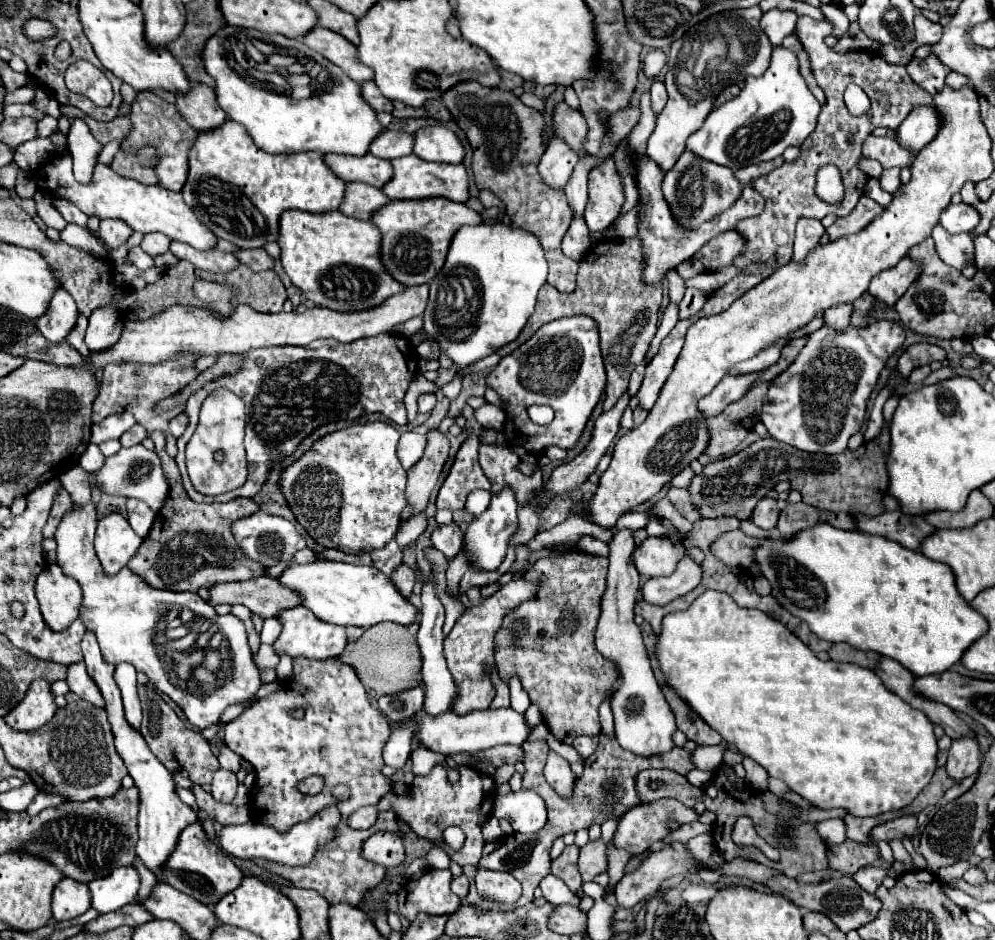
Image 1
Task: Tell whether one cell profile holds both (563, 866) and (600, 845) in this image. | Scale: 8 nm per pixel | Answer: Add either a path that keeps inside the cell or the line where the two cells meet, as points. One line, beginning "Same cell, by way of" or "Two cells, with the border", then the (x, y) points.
Two cells, with the border (581, 848), (579, 852), (578, 867), (583, 882)

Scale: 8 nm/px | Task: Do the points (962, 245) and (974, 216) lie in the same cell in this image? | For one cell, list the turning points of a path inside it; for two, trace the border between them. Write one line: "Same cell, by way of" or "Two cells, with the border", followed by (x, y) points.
Two cells, with the border (939, 222), (941, 223), (941, 226), (944, 227), (946, 231), (948, 231), (948, 233), (969, 233), (971, 235), (974, 235)

